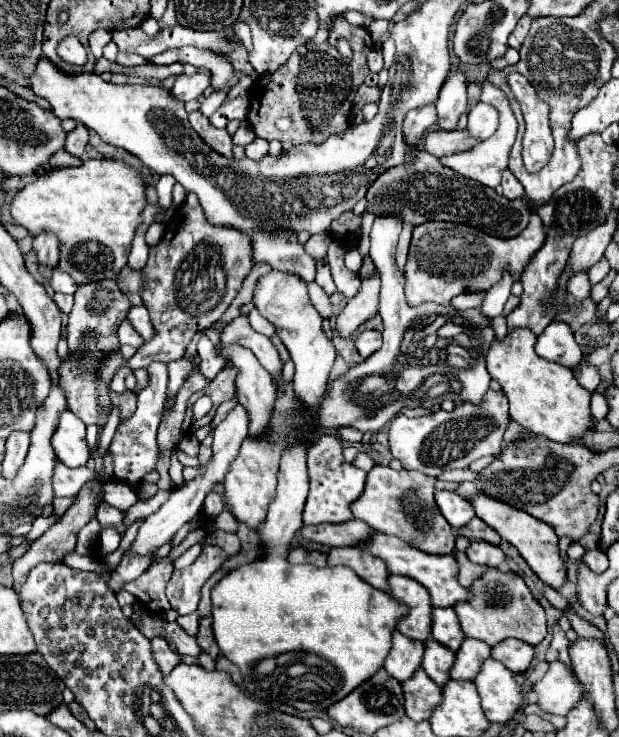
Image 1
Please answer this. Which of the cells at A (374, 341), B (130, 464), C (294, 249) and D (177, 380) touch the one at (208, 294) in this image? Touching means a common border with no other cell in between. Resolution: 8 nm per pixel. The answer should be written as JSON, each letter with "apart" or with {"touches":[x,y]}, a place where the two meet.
{"A":"apart","B":{"touches":[157,360]},"C":{"touches":[250,251]},"D":{"touches":[175,360]}}

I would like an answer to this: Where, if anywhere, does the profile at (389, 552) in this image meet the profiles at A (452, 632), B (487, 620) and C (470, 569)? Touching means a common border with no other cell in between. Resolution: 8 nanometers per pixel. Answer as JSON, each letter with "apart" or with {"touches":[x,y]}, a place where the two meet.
{"A":{"touches":[443,606]},"B":{"touches":[463,600]},"C":{"touches":[458,571]}}

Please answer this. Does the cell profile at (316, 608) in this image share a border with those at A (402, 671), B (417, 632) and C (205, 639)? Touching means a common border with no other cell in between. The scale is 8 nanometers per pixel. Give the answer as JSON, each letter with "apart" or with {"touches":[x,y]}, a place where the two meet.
{"A":{"touches":[389,648]},"B":{"touches":[402,604]},"C":{"touches":[214,637]}}

